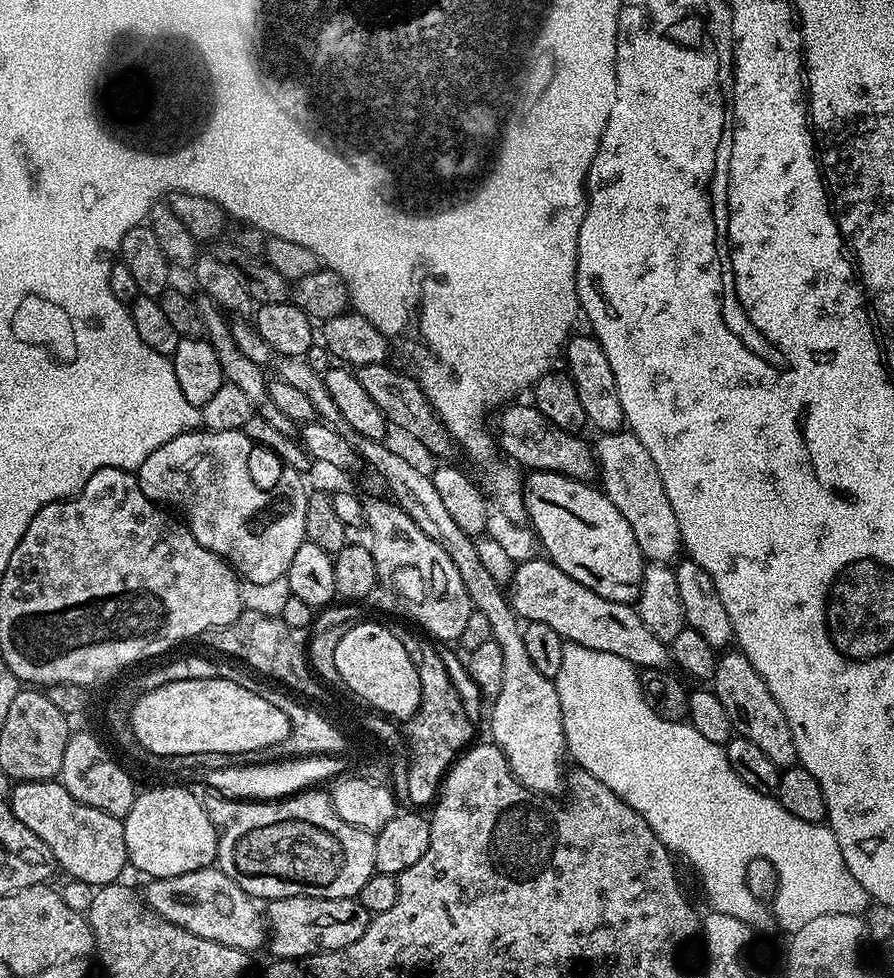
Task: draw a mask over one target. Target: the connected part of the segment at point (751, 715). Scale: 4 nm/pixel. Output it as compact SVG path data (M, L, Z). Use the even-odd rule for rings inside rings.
M739 650L725 651L717 659L716 673L710 682L710 688L715 692L718 702L722 702L723 708L726 709L735 735L754 742L754 746L764 751L770 757L770 762L774 762L774 766L781 770L791 768L797 763L794 734L790 734L790 722L786 722L782 706L774 702L770 686L766 686L758 670L750 666L750 658L746 658Z

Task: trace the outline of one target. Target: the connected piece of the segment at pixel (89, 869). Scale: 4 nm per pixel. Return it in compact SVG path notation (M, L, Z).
M55 779L22 780L13 783L10 788L10 805L18 822L32 830L50 848L59 871L69 872L72 880L80 880L89 886L115 884L123 877L120 875L123 874L124 868L129 867L123 819L102 814L102 810L94 810L94 806L78 802L78 798L71 796Z

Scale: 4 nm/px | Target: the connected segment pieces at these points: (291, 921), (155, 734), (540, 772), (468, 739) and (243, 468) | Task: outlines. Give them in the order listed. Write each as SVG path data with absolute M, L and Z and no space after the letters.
M299 896L298 898L278 898L267 901L266 904L266 932L267 947L272 947L272 956L282 960L297 960L303 956L313 956L319 952L333 952L342 950L362 934L366 934L368 929L369 914L366 906L360 904L356 898L310 898L309 896Z
M218 678L205 680L187 680L186 682L170 682L166 686L158 686L158 690L150 690L136 699L131 708L131 725L138 742L148 752L158 755L194 755L209 754L210 751L223 754L251 754L271 750L276 744L287 738L289 722L286 713L279 703L270 701L260 692L246 690L238 682Z
M281 356L275 361L275 375L279 379L290 382L301 394L306 394L310 402L314 402L317 417L323 423L329 424L335 432L360 455L365 465L369 464L380 475L382 483L388 487L387 495L398 505L407 516L446 554L450 554L450 562L458 566L458 574L462 574L462 586L466 586L466 594L472 599L472 607L477 612L486 614L490 621L490 634L498 647L502 649L504 680L502 690L494 697L496 704L492 708L491 743L497 744L506 754L510 770L531 792L545 798L559 797L559 792L566 788L566 772L564 776L564 758L568 749L568 740L564 737L562 724L562 706L558 702L558 690L553 680L546 678L535 668L534 662L526 651L526 642L522 642L524 629L522 621L516 615L505 589L496 583L496 579L486 571L486 566L478 559L476 540L468 536L454 522L453 516L446 511L442 497L434 486L431 475L423 472L416 464L411 464L400 452L395 452L384 440L366 438L366 434L358 434L346 418L342 418L342 410L338 410L330 390L326 390L323 375L310 368L306 359L298 356Z
M420 639L420 652L422 658L418 660L418 678L422 686L422 698L420 708L417 710L412 729L408 732L408 748L412 751L412 760L407 761L408 777L407 789L409 798L407 803L412 806L420 806L424 798L430 802L435 801L438 789L444 783L444 776L449 768L456 763L457 756L461 755L473 743L472 724L468 721L468 716L464 713L464 704L460 701L460 696L456 693L456 688L452 685L452 676L448 673L448 668L444 665L444 660L432 649L432 644L427 639Z
M197 430L178 434L178 438L170 438L170 442L158 446L158 450L154 450L154 454L150 454L150 458L135 469L134 475L146 498L179 513L194 538L198 538L206 550L231 564L237 576L250 582L274 582L274 578L288 575L290 561L294 559L298 546L306 542L304 531L308 492L304 488L305 477L293 468L276 466L272 472L273 480L265 484L256 480L252 473L252 452L252 440L246 438L242 430Z

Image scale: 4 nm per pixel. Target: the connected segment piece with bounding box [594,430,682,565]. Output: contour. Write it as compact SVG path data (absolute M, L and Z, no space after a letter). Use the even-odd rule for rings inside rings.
M630 431L605 432L599 439L594 444L599 487L608 495L610 502L614 502L618 514L630 522L630 530L634 530L638 550L645 561L671 565L682 552L678 518L674 518L670 498L666 498L662 478L658 478L654 458L650 458L646 446L642 446Z

